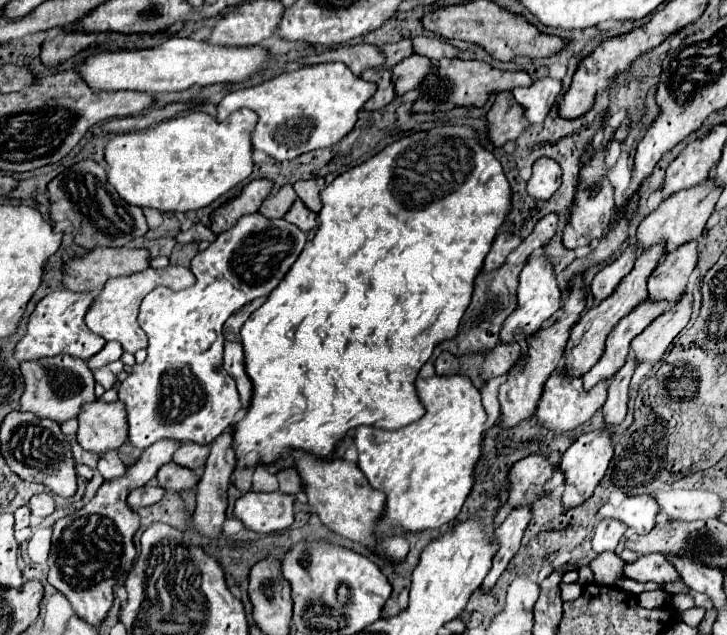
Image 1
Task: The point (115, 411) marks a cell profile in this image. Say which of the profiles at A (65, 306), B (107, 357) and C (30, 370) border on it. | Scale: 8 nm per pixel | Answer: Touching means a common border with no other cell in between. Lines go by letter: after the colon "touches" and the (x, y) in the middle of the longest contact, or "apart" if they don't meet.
A: apart
B: apart
C: touches (83, 405)

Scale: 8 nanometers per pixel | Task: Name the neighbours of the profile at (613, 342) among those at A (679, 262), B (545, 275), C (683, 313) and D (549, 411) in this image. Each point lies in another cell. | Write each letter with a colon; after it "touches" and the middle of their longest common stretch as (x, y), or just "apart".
A: touches (659, 301)
B: apart
C: touches (645, 328)
D: touches (590, 388)

